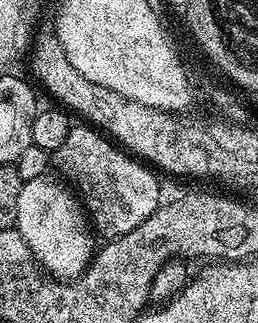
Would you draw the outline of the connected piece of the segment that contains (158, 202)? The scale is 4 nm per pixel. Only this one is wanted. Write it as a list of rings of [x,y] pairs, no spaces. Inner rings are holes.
[[[88,124],[73,125],[70,136],[66,136],[66,141],[62,143],[62,148],[58,148],[54,151],[54,170],[57,170],[58,173],[56,174],[78,195],[83,209],[90,215],[91,229],[95,231],[97,235],[100,233],[102,236],[101,239],[104,240],[111,240],[118,236],[126,236],[126,232],[131,232],[133,228],[138,228],[138,224],[142,224],[142,220],[146,220],[146,216],[153,214],[158,207],[162,205],[162,197],[160,198],[160,182],[155,178],[157,175],[153,173],[143,161],[137,160],[133,155],[125,152],[113,139],[105,136],[101,131]]]

